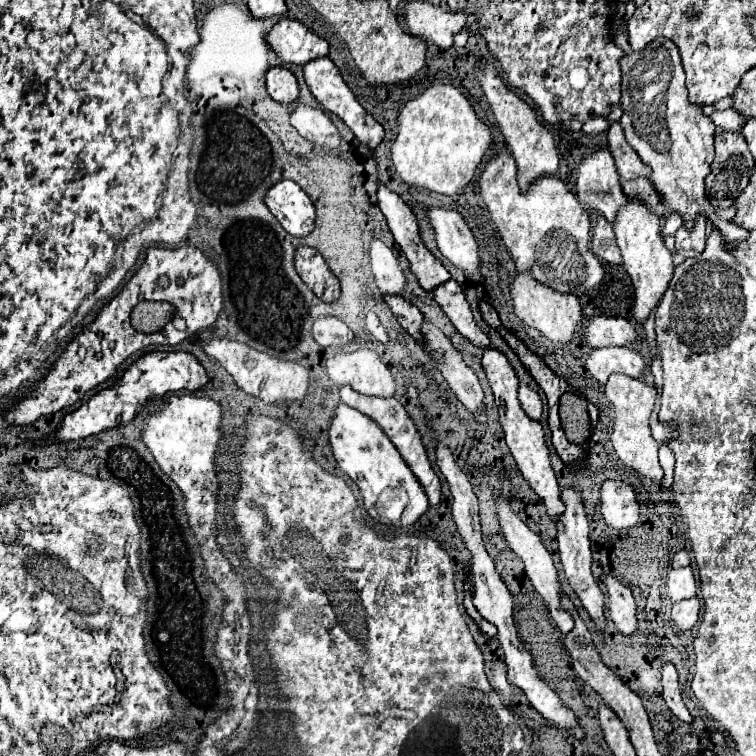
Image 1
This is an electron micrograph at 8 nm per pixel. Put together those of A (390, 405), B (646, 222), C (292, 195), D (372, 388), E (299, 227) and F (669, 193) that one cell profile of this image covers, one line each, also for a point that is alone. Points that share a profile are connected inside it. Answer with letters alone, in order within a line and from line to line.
A
B
C E
D
F

